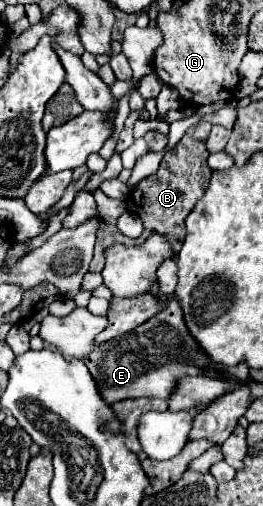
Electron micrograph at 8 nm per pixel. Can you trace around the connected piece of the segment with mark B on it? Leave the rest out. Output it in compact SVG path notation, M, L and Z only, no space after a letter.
M201 125L201 129L187 129L185 135L181 137L181 141L175 145L175 147L169 147L163 155L163 161L161 161L161 167L155 175L143 179L137 189L131 193L131 197L127 197L127 207L129 211L137 213L141 219L143 219L143 235L139 239L130 239L123 237L119 229L103 223L101 225L101 231L97 233L97 243L95 243L95 257L93 257L93 263L91 263L91 271L101 271L103 269L103 259L105 259L105 249L111 247L113 243L123 243L123 245L133 245L133 243L145 243L145 239L151 235L151 231L163 235L173 253L177 255L181 245L183 245L183 239L185 239L185 219L187 215L193 211L195 203L203 197L207 185L209 185L209 177L213 175L213 169L207 167L207 157L209 157L209 151L207 151L207 137L209 137L209 129L211 125Z

